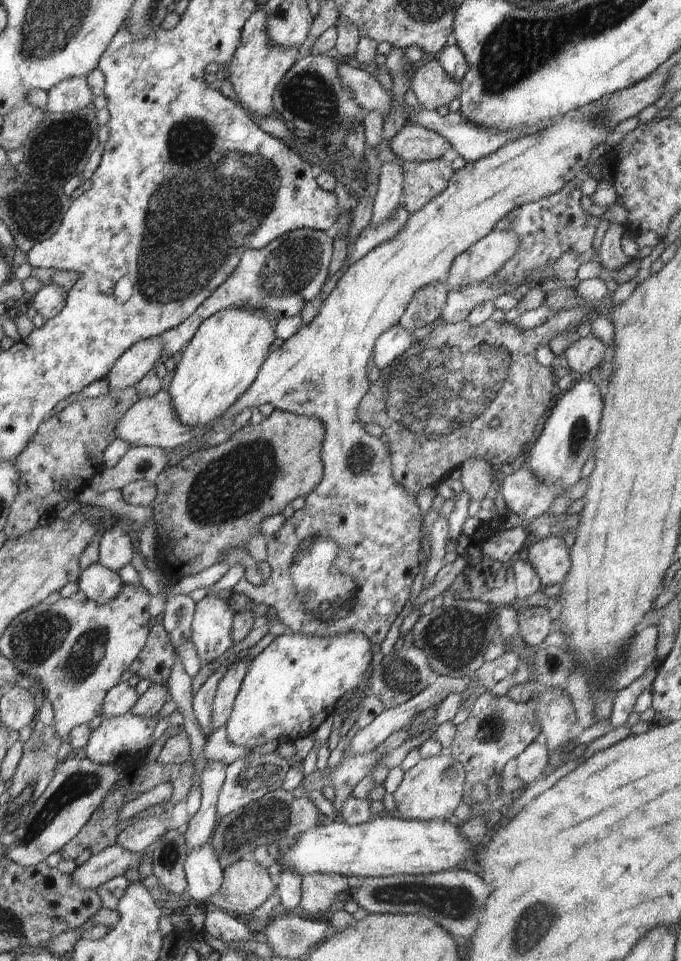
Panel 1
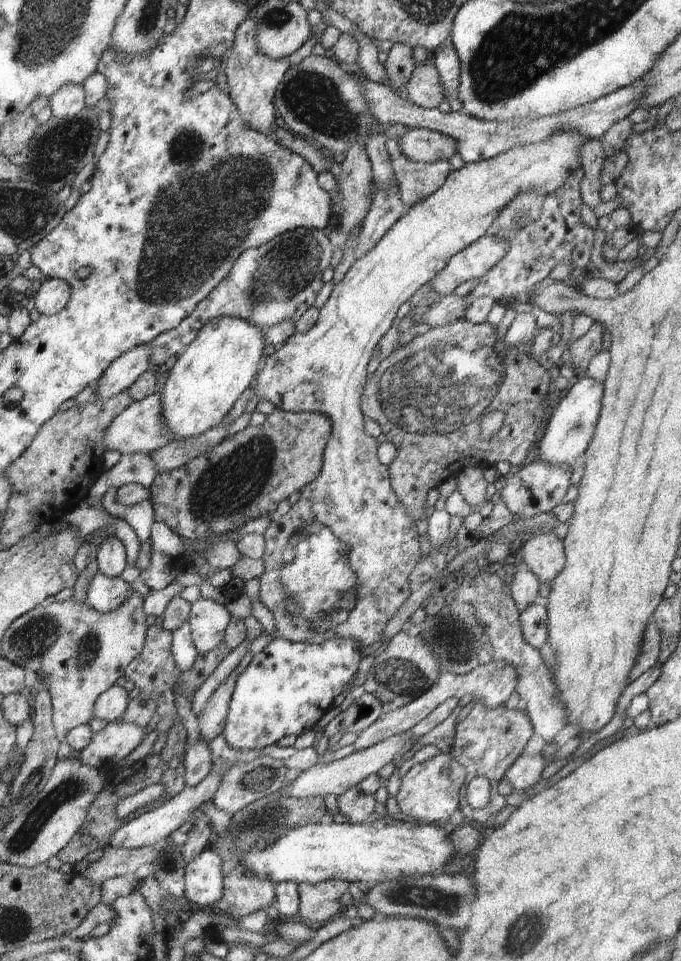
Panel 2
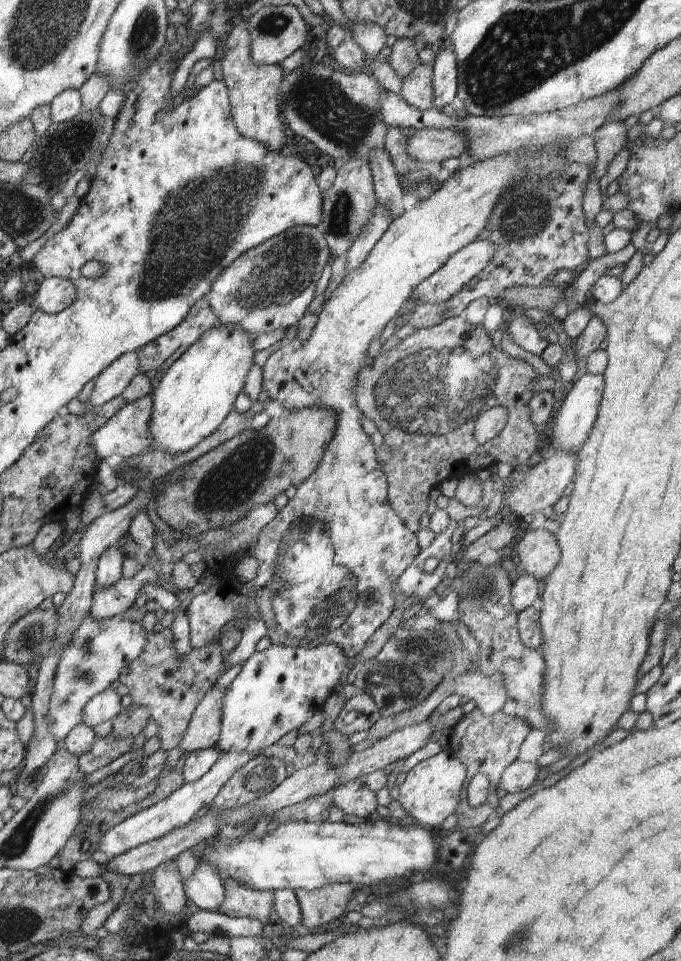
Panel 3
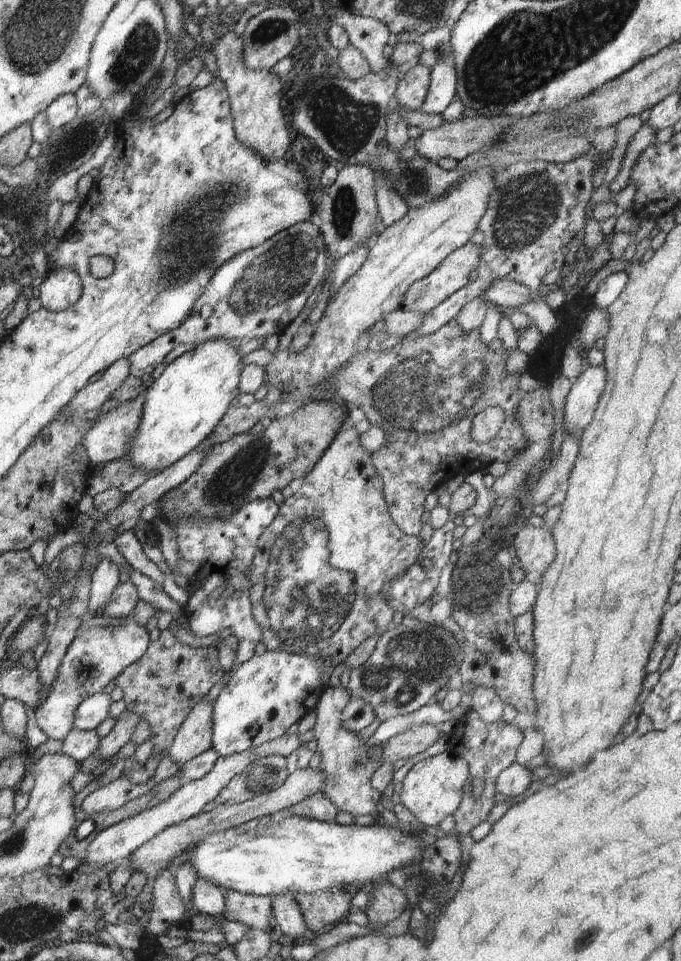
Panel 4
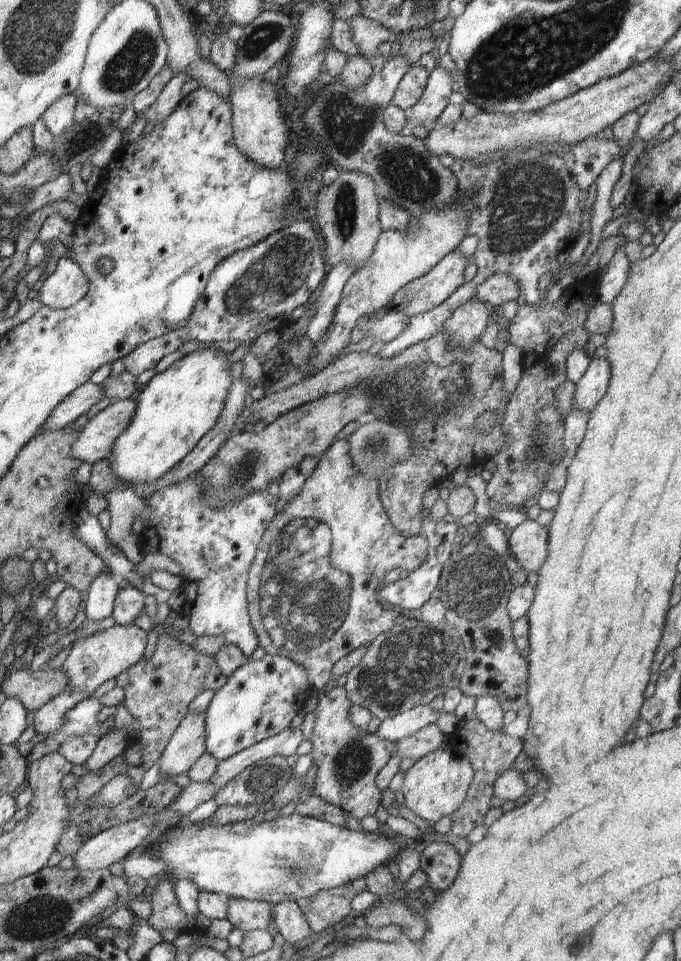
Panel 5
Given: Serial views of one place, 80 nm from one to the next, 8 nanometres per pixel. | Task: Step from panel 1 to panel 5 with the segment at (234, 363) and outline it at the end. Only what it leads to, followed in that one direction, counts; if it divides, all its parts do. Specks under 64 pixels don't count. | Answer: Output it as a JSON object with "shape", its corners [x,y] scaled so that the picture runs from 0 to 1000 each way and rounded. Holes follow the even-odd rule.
{"shape":[[[314,360],[294,362],[256,377],[201,408],[197,433],[188,445],[164,462],[164,468],[162,468],[164,472],[159,475],[167,496],[185,504],[194,503],[197,508],[211,504],[226,504],[229,499],[235,499],[235,495],[250,491],[286,468],[288,462],[319,441],[329,425],[335,404],[342,398],[338,393],[339,377],[333,375],[335,369]]]}

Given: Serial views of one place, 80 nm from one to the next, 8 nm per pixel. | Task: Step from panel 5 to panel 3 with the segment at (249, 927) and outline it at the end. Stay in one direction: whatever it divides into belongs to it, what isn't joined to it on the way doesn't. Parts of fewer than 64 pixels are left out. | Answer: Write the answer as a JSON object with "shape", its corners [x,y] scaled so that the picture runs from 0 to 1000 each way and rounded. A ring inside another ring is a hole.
{"shape":[[[341,914],[327,915],[330,925],[329,941],[320,945],[320,950],[341,955],[373,955],[385,961],[394,961],[401,945],[401,928],[367,926],[361,922],[349,922]]]}

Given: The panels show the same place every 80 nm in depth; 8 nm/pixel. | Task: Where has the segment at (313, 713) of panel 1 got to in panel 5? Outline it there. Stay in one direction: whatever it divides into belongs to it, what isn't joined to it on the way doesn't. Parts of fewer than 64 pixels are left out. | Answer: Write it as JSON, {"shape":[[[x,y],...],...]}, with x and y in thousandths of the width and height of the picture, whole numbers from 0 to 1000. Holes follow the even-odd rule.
{"shape":[[[392,680],[382,687],[367,686],[358,693],[352,693],[342,703],[333,706],[329,715],[316,720],[301,742],[300,776],[302,776],[302,783],[317,793],[326,793],[424,758],[435,741],[448,736],[448,728],[452,728],[452,724],[460,720],[455,710],[452,710],[452,701],[449,701],[455,693],[458,692],[435,691],[426,684]]]}

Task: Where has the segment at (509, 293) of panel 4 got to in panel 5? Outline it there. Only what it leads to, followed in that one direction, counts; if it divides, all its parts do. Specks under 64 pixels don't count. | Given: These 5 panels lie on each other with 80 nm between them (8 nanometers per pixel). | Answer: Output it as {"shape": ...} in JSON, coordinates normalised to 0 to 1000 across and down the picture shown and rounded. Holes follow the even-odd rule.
{"shape":[[[725,285],[720,289],[714,289],[705,298],[702,298],[700,311],[705,311],[718,319],[737,318],[747,312],[761,314],[762,310],[768,309],[765,299],[753,291],[740,285]]]}

